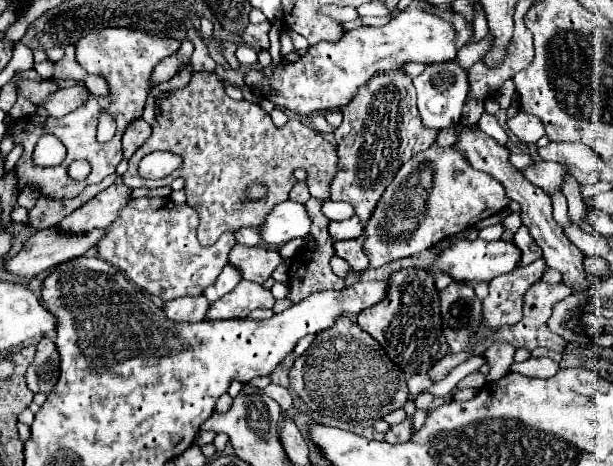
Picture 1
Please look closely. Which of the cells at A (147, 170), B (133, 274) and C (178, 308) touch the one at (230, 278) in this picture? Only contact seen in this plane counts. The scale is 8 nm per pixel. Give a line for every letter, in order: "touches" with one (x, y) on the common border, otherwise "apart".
A: apart
B: touches (216, 280)
C: touches (207, 299)

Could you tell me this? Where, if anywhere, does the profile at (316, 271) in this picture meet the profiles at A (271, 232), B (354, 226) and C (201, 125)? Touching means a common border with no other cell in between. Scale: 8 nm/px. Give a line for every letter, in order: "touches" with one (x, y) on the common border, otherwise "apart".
A: touches (310, 218)
B: touches (328, 231)
C: touches (317, 197)

